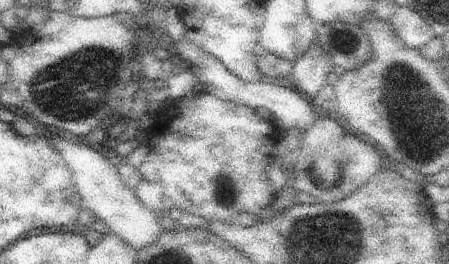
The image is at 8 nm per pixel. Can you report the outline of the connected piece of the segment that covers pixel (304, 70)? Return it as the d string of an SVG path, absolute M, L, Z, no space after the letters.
M318 44L311 48L296 62L293 69L293 83L310 98L316 98L320 88L327 84L327 77L332 69L332 62Z

